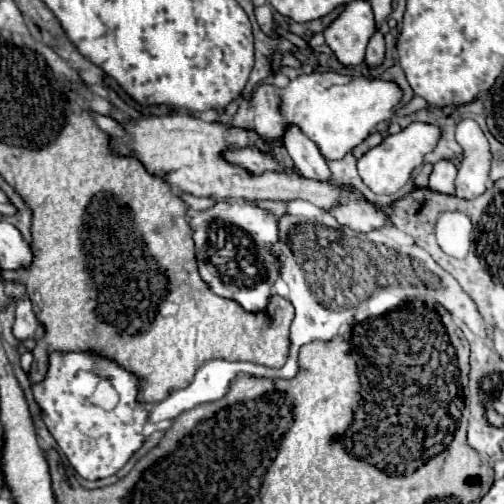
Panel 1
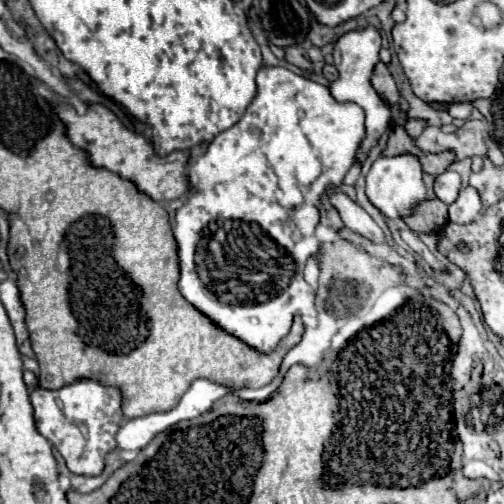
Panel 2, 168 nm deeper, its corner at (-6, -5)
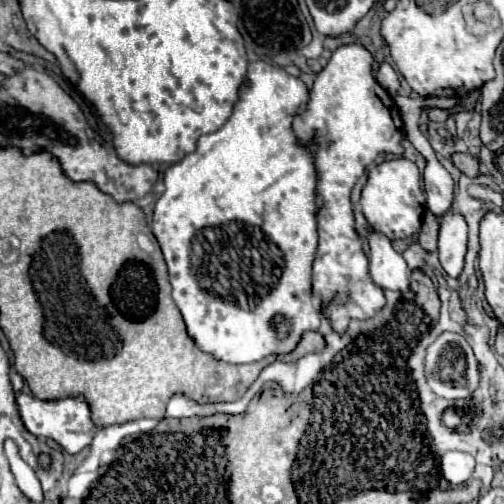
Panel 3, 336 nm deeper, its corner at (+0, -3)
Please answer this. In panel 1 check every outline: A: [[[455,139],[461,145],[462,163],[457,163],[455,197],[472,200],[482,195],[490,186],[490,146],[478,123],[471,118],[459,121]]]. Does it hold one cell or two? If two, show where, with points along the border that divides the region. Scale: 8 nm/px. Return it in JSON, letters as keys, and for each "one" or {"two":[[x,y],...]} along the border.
{"A":"one"}

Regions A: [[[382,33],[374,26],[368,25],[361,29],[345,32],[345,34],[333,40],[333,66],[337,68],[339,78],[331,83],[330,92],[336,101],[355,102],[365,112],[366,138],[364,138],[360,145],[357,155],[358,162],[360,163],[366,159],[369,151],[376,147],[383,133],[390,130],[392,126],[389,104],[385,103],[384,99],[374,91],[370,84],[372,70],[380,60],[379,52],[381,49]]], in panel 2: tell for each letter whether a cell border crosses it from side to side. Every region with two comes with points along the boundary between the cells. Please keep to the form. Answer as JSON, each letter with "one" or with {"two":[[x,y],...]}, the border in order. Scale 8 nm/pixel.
{"A":"one"}

